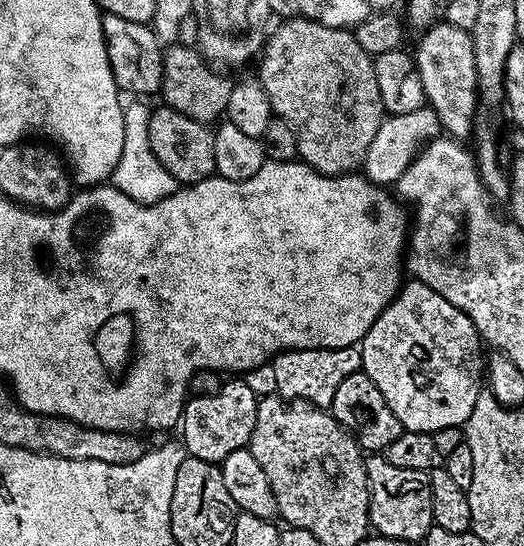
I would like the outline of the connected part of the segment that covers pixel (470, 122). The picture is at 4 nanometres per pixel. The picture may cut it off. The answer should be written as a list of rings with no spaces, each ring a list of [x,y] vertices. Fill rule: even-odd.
[[[439,19],[422,30],[418,37],[413,56],[427,96],[426,104],[437,114],[440,126],[452,138],[470,138],[477,121],[475,108],[481,105],[477,87],[477,63],[473,59],[473,39],[470,33]]]

